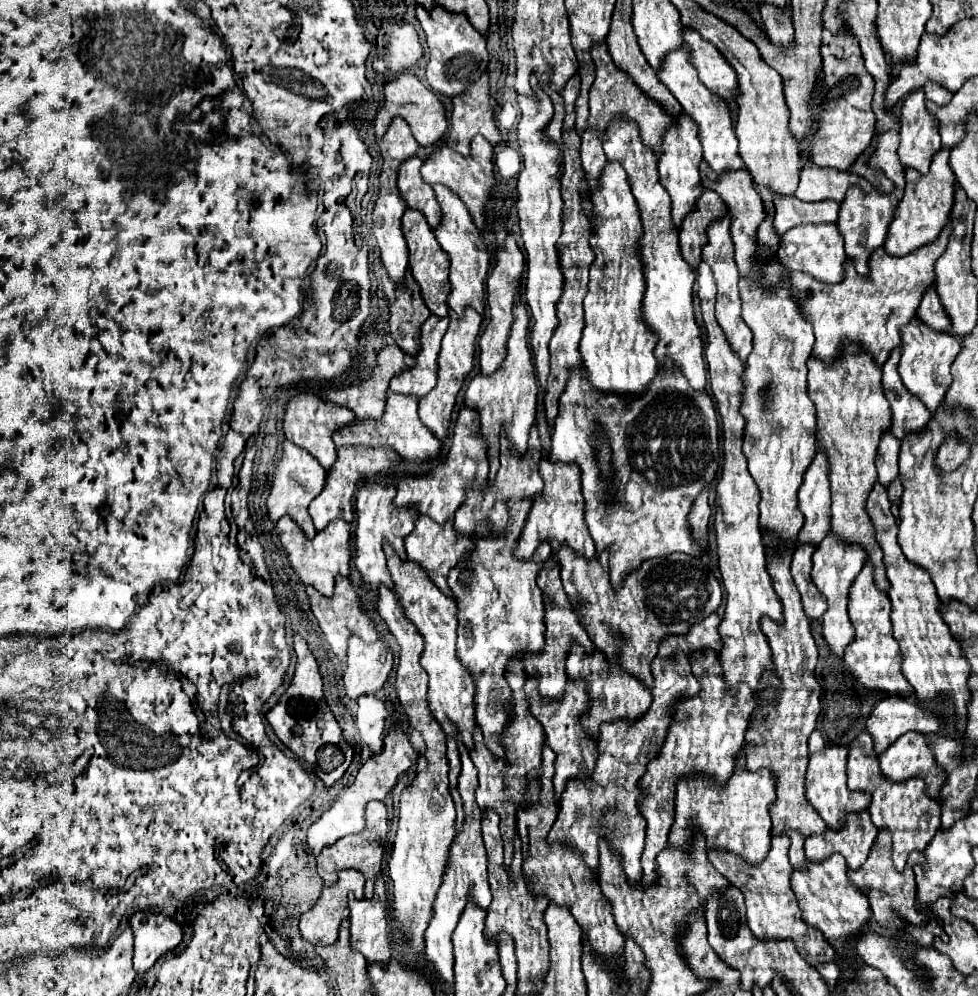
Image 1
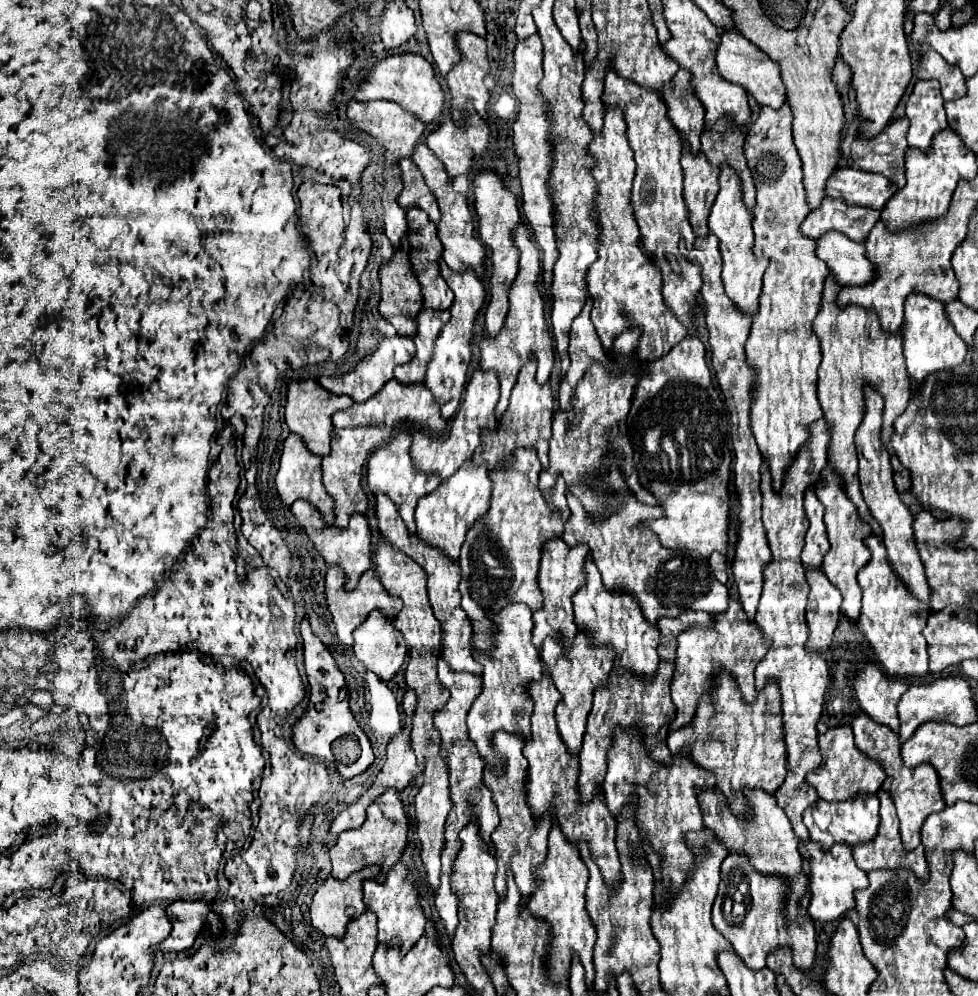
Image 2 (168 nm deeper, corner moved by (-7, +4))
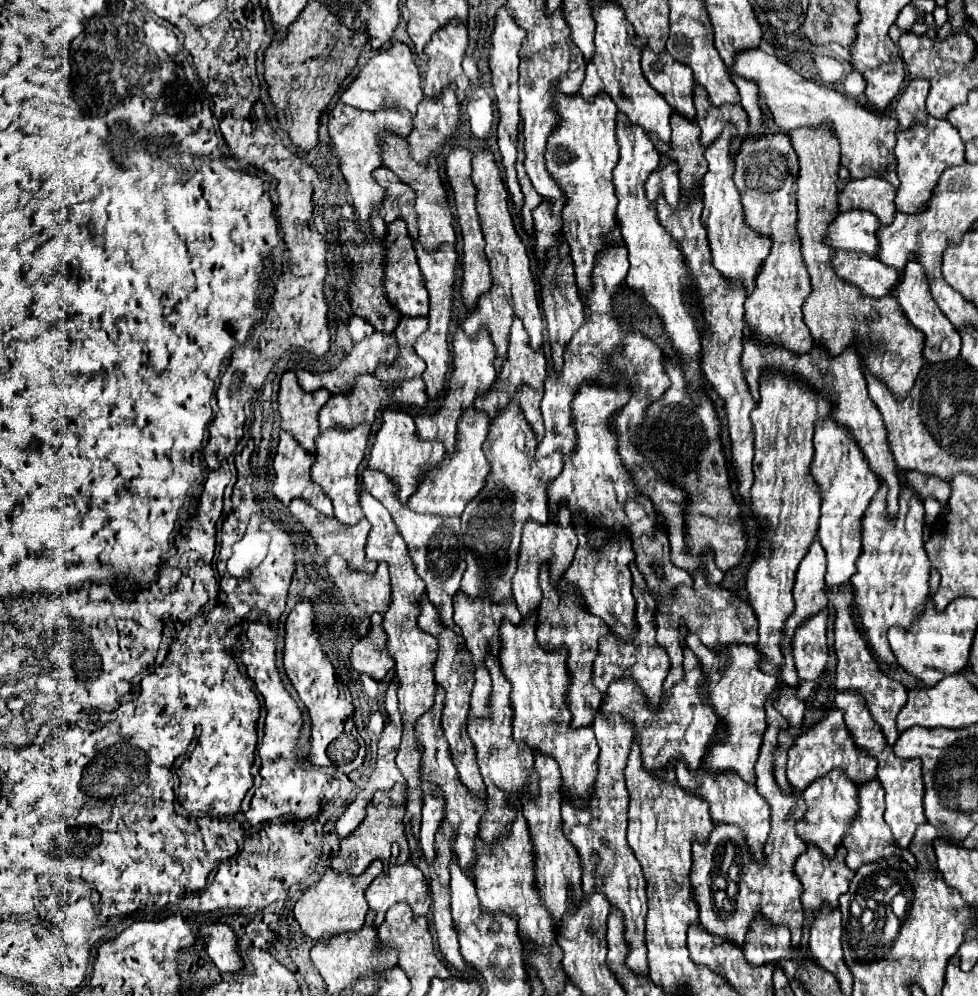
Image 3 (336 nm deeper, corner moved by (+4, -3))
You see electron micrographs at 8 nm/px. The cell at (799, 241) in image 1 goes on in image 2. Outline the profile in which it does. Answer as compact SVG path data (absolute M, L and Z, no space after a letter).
M832 231L818 237L816 257L828 265L840 285L864 285L874 277L874 267L866 259L864 245L844 237L842 233Z

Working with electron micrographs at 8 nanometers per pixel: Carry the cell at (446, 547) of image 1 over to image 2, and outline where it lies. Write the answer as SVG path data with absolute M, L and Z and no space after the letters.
M466 461L446 483L440 483L436 491L428 493L418 501L414 513L418 525L418 537L428 545L432 545L434 549L442 551L452 561L456 561L468 529L488 511L490 491L492 483L488 479L488 467L484 465L476 467L472 461Z

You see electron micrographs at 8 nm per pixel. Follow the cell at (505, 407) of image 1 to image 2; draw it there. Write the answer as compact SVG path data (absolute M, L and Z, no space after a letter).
M520 223L514 229L514 243L520 249L520 271L518 277L514 279L512 287L510 287L510 311L506 317L506 323L502 327L502 331L498 333L496 339L488 339L484 335L482 343L480 343L480 369L482 371L496 371L498 373L498 381L500 381L500 401L496 405L496 417L500 419L502 413L508 407L508 397L512 387L516 385L516 377L520 373L520 369L534 359L538 369L536 369L536 383L544 385L548 383L552 365L554 365L554 349L552 349L552 337L548 331L548 323L544 319L544 299L538 287L538 277L540 277L540 251L536 247L536 243L530 239L530 233L526 231L526 227Z

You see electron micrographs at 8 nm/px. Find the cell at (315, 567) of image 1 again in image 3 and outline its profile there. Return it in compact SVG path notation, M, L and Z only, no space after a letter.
M301 498L293 500L291 506L289 506L289 510L291 510L291 514L309 530L309 534L315 538L315 542L317 542L317 546L321 548L323 556L329 558L329 556L333 556L333 554L341 554L341 556L347 560L349 568L351 568L351 570L357 570L357 572L373 574L373 572L377 570L377 562L375 562L375 560L369 560L369 558L365 556L367 534L369 534L369 530L371 530L371 524L369 524L365 518L363 518L359 524L355 524L355 526L343 526L343 524L339 524L335 518L327 518L327 516L319 514L315 508L311 508L309 504L305 504L305 500L301 500Z

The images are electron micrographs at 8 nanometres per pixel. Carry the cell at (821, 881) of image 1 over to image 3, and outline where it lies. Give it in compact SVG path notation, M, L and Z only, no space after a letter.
M807 844L807 850L795 860L795 876L803 884L803 894L801 894L801 904L805 910L819 910L821 904L831 904L833 908L839 904L839 896L849 890L849 882L855 876L853 870L847 868L845 864L845 848L841 846L833 858L827 858L815 844Z

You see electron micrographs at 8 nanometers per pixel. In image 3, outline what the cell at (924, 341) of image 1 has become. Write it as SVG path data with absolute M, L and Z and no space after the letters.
M909 256L907 266L903 270L903 282L901 282L901 286L897 286L895 296L897 296L905 316L909 318L909 322L925 334L925 360L927 362L955 360L959 356L959 350L961 350L961 336L953 328L953 324L949 324L949 320L945 320L945 314L941 312L941 308L937 308L937 304L935 304L935 300L929 292L927 276L921 270L921 264L917 262L917 256Z

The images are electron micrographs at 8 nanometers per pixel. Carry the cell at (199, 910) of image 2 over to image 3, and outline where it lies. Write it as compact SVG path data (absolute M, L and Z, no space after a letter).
M211 924L201 926L201 938L205 944L205 952L215 962L221 972L239 972L243 968L243 960L237 954L237 934L227 924Z

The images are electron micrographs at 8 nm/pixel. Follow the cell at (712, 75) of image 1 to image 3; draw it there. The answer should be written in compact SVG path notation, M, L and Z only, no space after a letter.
M761 48L739 52L735 56L733 70L735 74L759 84L761 102L769 106L775 124L781 126L785 132L791 132L795 128L817 128L821 124L831 124L831 130L841 146L841 166L849 170L851 178L879 176L891 182L893 188L897 188L897 162L893 148L899 124L895 118L875 114L861 106L857 100L833 88L805 80L775 54L769 54Z

